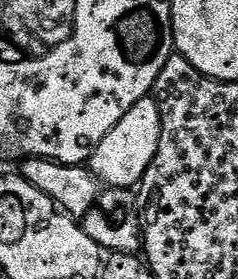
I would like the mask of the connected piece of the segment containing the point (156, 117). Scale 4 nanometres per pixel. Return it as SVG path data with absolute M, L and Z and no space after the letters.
M147 96L135 103L135 107L131 107L131 111L127 111L127 115L123 115L123 119L119 119L119 123L111 127L111 131L107 131L107 135L98 143L89 158L87 168L105 185L132 190L140 185L151 159L155 157L160 134L161 112L152 96Z

